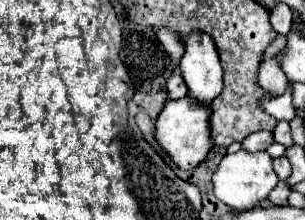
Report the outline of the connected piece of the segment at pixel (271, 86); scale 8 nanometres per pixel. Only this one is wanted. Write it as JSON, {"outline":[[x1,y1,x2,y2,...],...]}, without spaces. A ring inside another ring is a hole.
{"outline":[[273,56,273,58,263,60,261,72,259,72,259,84,261,84,267,92,271,92,271,94,275,94,275,96,279,96,279,94,285,92,287,76,285,76,285,72,283,72,283,68,281,68,281,58,279,58,279,56]]}

